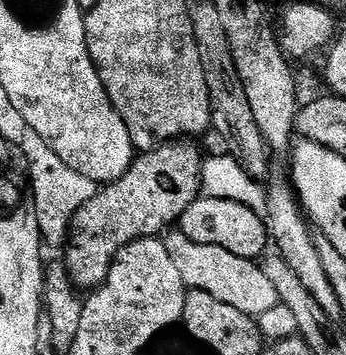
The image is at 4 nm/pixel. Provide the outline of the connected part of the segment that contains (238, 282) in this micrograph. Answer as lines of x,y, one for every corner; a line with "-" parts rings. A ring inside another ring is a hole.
171,231
162,238
165,251
173,259
177,271
181,271
181,279
188,289
206,291
221,303
229,303
229,307
237,307
237,311
245,311
245,315
258,319
272,307
279,305
277,287
265,276
262,264
241,259
241,255
233,255
233,251
225,251
225,247
209,247
205,243
193,243
183,233

